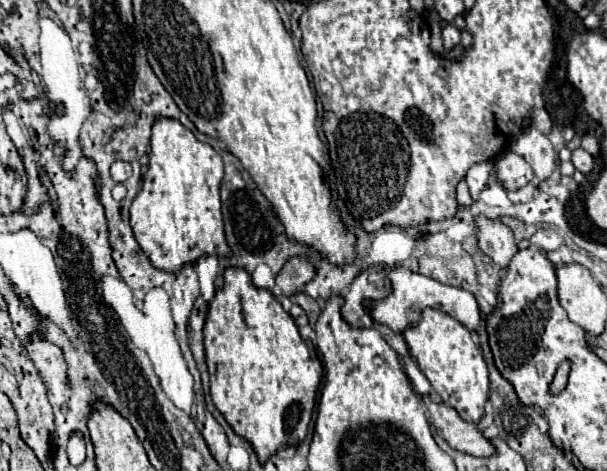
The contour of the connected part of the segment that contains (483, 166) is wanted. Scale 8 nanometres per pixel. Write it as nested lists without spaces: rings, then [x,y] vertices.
[[[479,162],[479,164],[473,164],[465,176],[467,184],[469,184],[469,192],[471,192],[471,198],[477,200],[479,198],[479,192],[485,188],[485,184],[489,182],[489,170],[491,170],[491,162]]]

